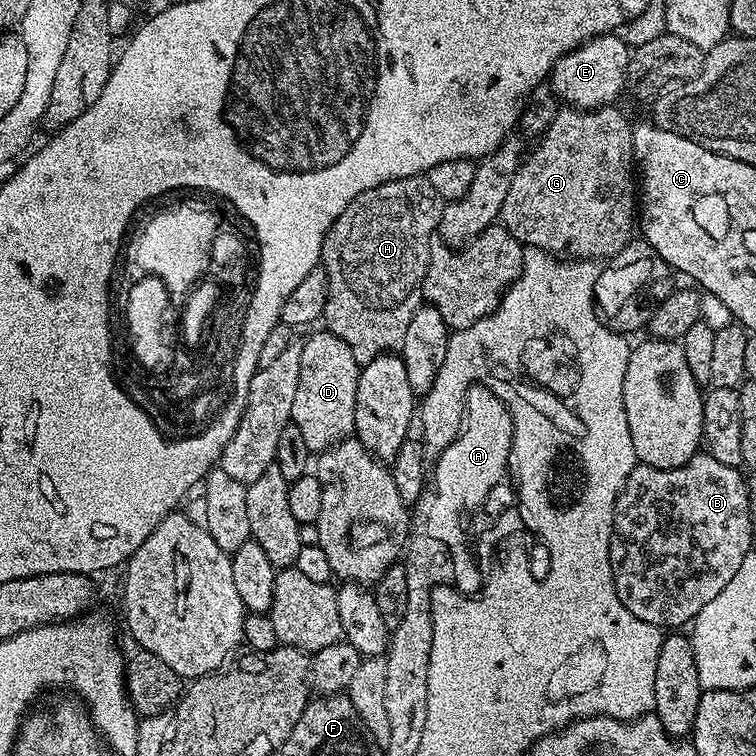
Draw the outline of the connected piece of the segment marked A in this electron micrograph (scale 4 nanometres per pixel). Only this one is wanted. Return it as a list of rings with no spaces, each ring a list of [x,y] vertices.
[[[474,384],[465,396],[463,424],[457,436],[440,451],[434,460],[436,493],[424,523],[427,537],[439,538],[445,545],[465,543],[464,511],[480,504],[492,487],[510,468],[512,451],[512,416],[508,407],[482,384]]]

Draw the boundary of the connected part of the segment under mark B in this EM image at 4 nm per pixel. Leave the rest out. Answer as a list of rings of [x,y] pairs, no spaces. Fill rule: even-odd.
[[[707,454],[691,456],[677,468],[655,468],[637,463],[616,500],[610,538],[610,566],[618,598],[634,618],[650,622],[661,630],[680,630],[711,602],[726,582],[734,578],[742,558],[752,551],[753,513],[748,510],[748,485],[740,468],[725,466]]]

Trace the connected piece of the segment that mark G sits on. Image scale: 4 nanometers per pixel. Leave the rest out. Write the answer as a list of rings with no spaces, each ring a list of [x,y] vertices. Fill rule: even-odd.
[[[564,106],[559,109],[550,122],[550,126],[545,132],[539,133],[536,145],[521,159],[519,168],[514,174],[514,182],[510,182],[510,190],[506,193],[506,202],[502,202],[498,220],[503,228],[506,229],[518,241],[519,244],[528,248],[540,248],[543,252],[557,254],[565,252],[565,257],[579,258],[584,262],[604,262],[613,256],[617,256],[620,251],[633,239],[632,224],[634,228],[634,157],[632,154],[632,130],[633,125],[628,124],[628,120],[619,112],[619,107],[609,106],[607,108],[574,108]]]

